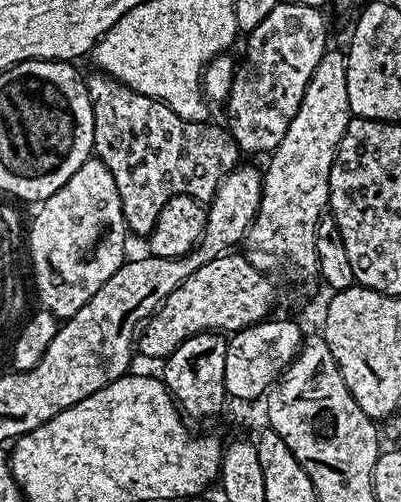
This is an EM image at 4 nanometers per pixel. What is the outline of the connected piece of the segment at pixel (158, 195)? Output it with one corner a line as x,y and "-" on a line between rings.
88,74
85,79
89,101
93,105
93,141
95,142
93,155
104,163
116,181
126,230
132,236
150,236
161,209
175,195
188,195
201,204
210,204
223,176
240,162
241,152
230,130
223,125
218,127
214,121
205,123
185,121
177,117
177,113
173,113
169,105
137,93
131,87
118,83
110,75
94,74
91,76

